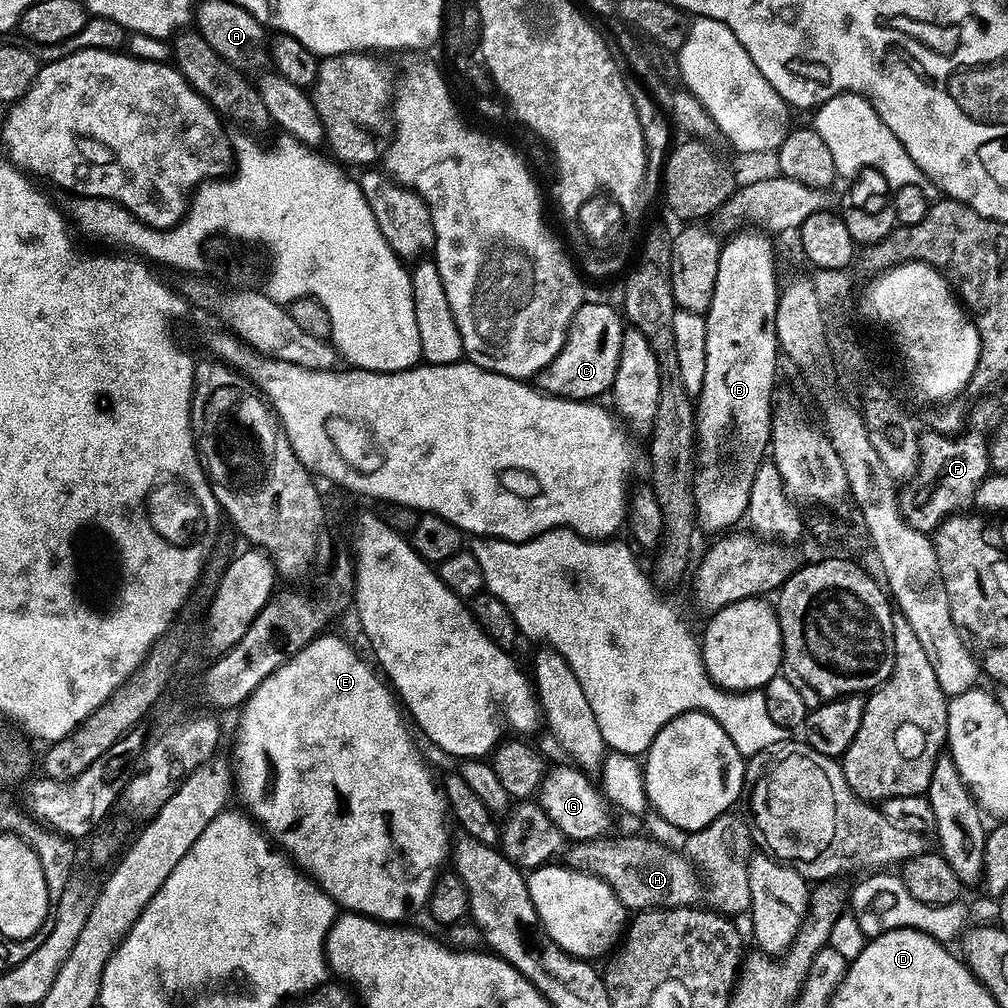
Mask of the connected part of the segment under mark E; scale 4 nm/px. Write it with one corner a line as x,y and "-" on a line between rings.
328,635
317,636
296,656
288,658
284,665
276,673
270,674
243,704
239,713
240,725
236,728
234,792
237,797
240,795
240,800
244,803
243,811
260,825
264,835
281,849
305,876
315,880
324,889
324,893
345,913
367,916
370,920
379,920
381,924
396,926
403,921
400,919
411,908
421,913
427,909
438,883
436,868
449,863
450,805
448,797
444,795
438,780
432,777
432,772
428,769
415,738
412,737
413,729
402,711
401,701
392,685
371,663
368,665
342,637

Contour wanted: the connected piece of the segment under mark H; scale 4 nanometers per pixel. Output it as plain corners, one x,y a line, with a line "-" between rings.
629,835
629,840
573,843
566,852
567,867
606,881
629,910
697,907
702,900
702,877
696,865
683,851
671,852
666,845
642,835

